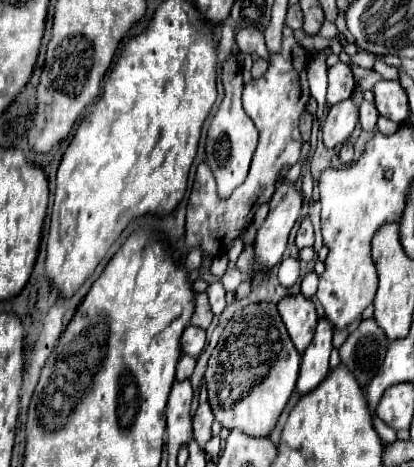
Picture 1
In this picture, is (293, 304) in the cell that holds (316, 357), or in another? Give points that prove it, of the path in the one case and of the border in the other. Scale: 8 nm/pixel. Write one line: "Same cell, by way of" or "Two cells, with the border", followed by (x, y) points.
Two cells, with the border (301, 354), (304, 353), (304, 351), (308, 348), (308, 345), (310, 345), (310, 343), (312, 342), (315, 333), (315, 328), (318, 326), (319, 318)

